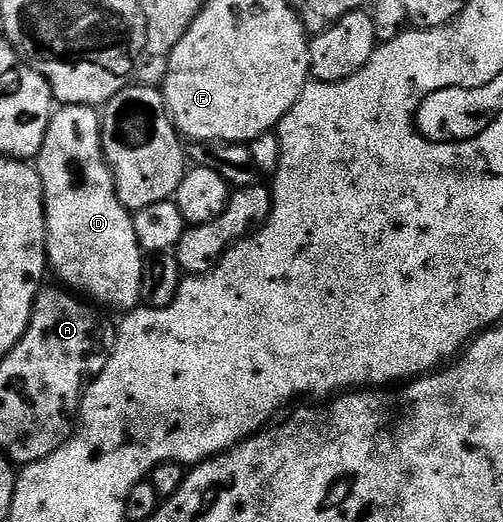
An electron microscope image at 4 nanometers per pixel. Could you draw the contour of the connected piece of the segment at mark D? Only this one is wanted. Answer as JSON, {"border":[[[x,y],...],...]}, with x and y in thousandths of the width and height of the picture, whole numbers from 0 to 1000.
{"border":[[[121,203],[105,215],[103,234],[91,251],[91,274],[83,274],[83,289],[78,301],[70,303],[68,322],[87,354],[95,506],[101,521],[111,521],[111,531],[119,536],[113,540],[165,565],[177,579],[209,594],[260,596],[280,582],[278,559],[286,540],[290,492],[274,466],[274,450],[266,450],[264,410],[235,381],[223,322],[207,303],[199,226],[201,218],[185,203]]]}

